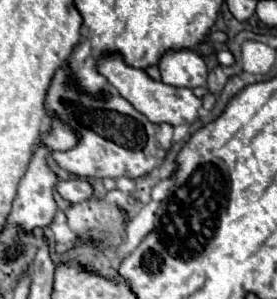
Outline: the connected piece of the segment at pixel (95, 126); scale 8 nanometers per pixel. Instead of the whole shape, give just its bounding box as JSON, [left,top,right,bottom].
[47,66,173,178]

